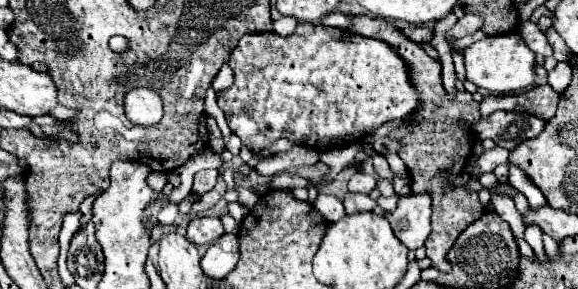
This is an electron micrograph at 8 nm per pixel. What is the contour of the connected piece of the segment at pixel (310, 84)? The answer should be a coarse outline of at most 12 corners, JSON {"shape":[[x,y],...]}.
{"shape":[[246,33],[218,95],[254,155],[316,151],[418,107],[388,43]]}

